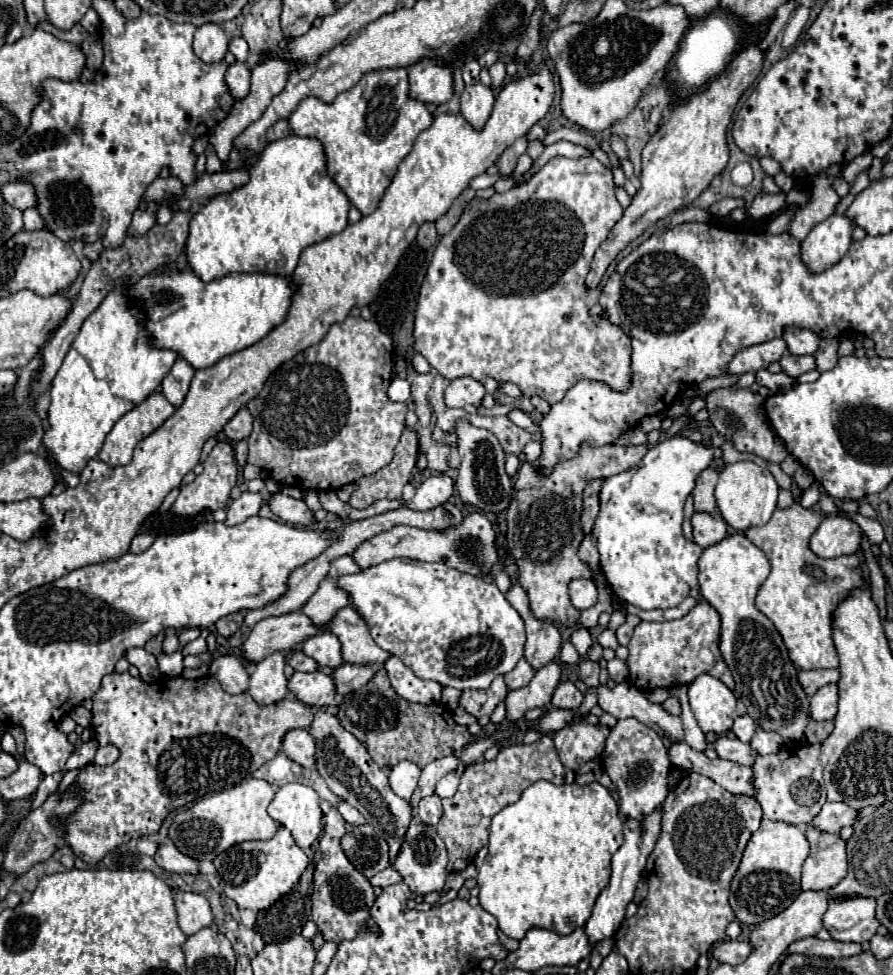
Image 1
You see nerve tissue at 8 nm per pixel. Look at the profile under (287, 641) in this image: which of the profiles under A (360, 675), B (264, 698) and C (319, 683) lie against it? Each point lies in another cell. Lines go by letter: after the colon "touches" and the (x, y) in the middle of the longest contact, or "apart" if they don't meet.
A: apart
B: touches (269, 654)
C: apart

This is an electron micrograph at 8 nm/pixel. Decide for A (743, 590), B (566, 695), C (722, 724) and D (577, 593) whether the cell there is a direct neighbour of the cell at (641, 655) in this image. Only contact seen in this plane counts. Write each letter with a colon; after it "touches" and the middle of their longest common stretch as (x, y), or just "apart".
A: touches (720, 624)
B: apart
C: touches (696, 676)
D: apart

